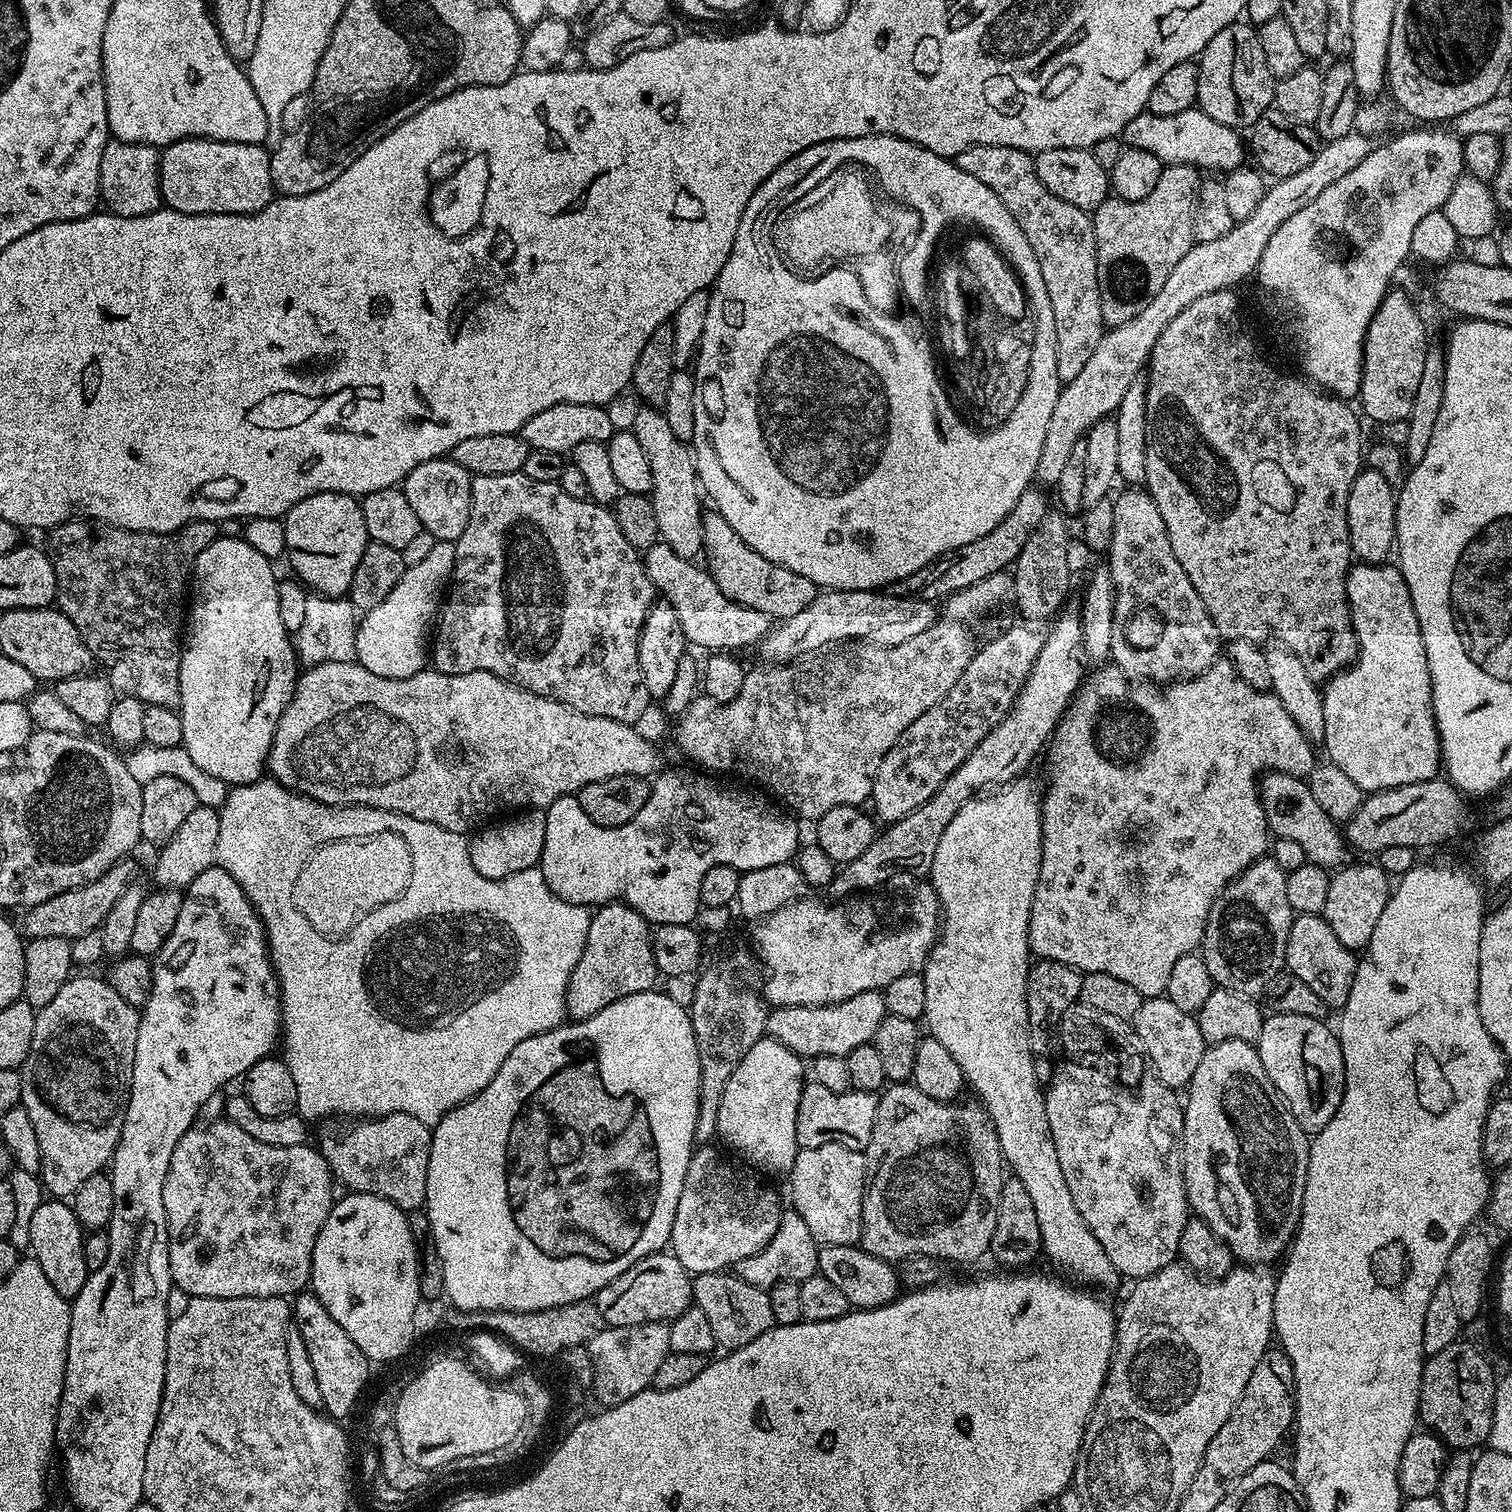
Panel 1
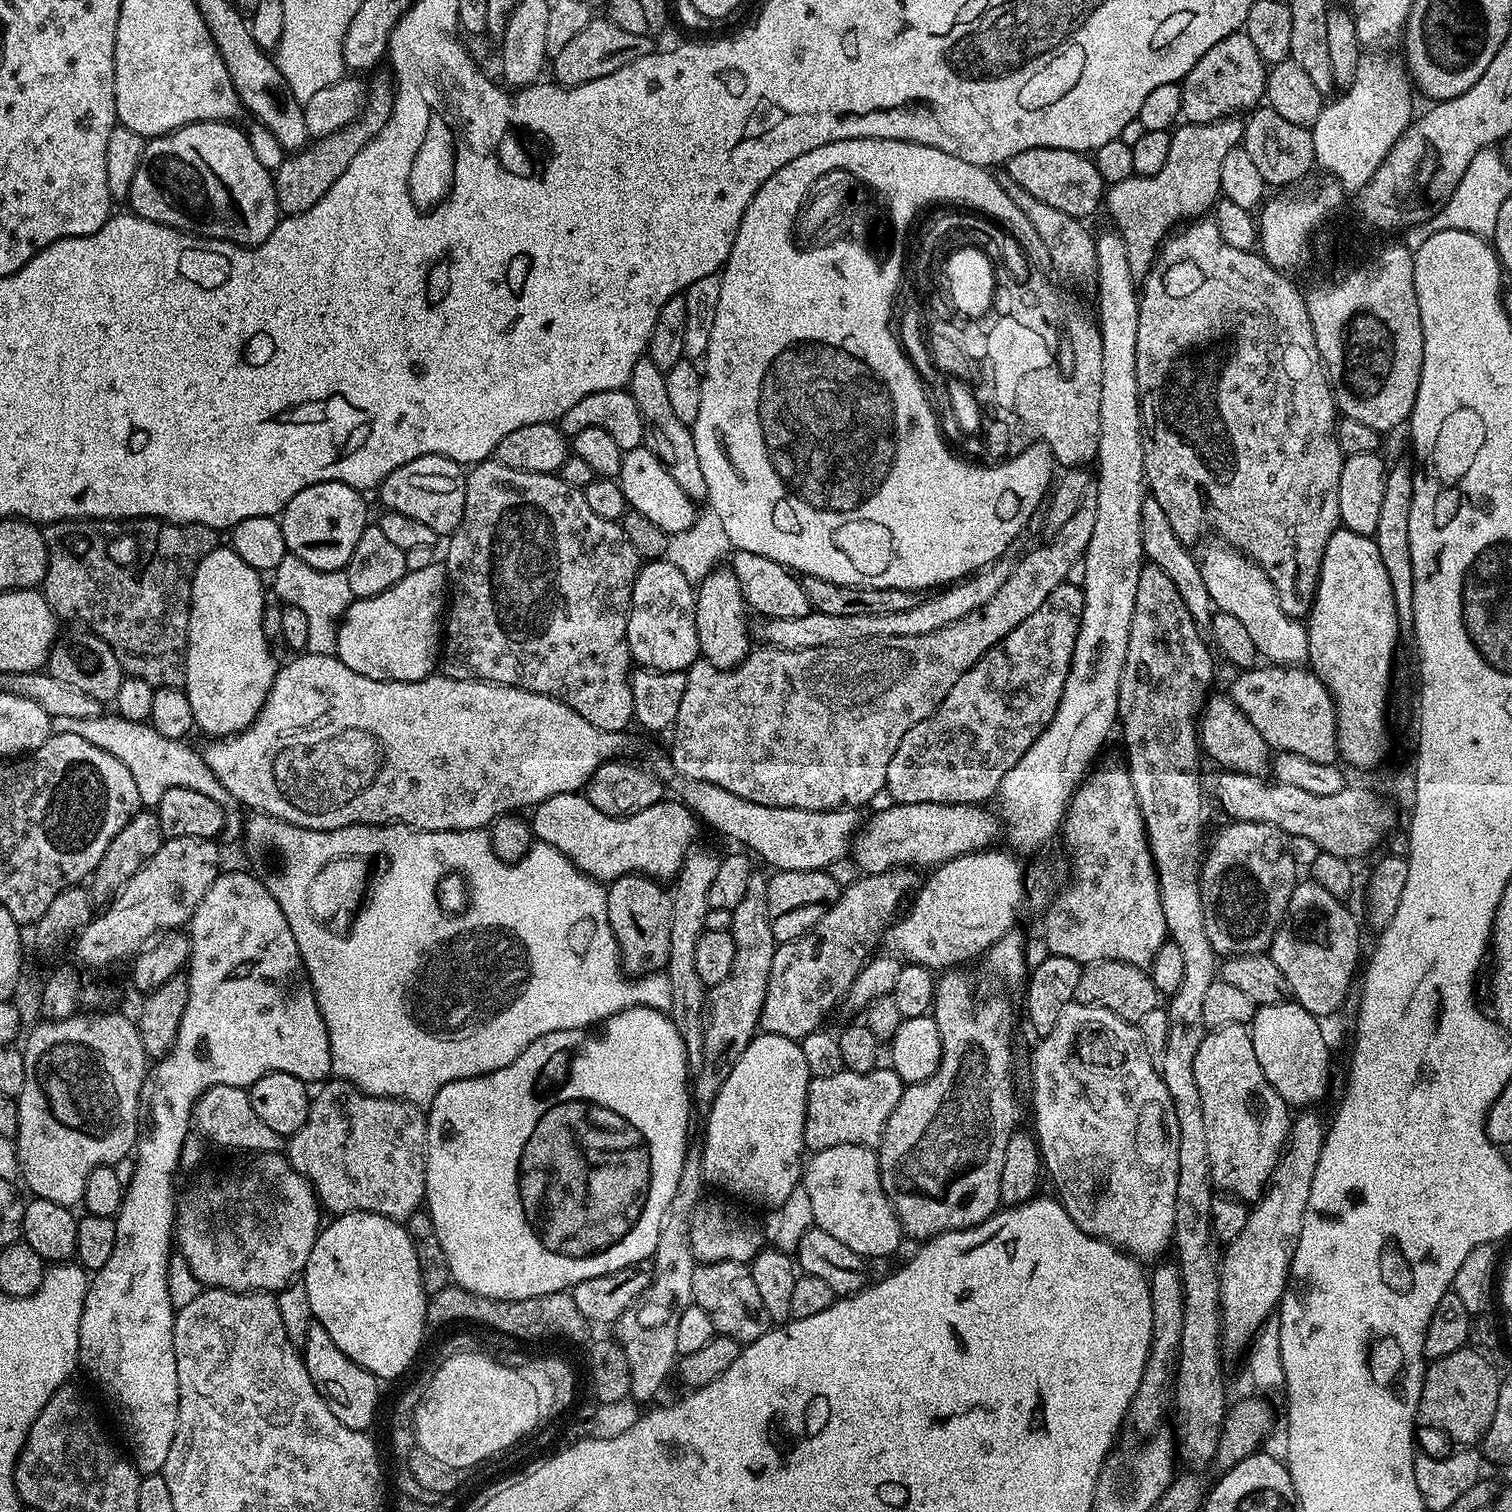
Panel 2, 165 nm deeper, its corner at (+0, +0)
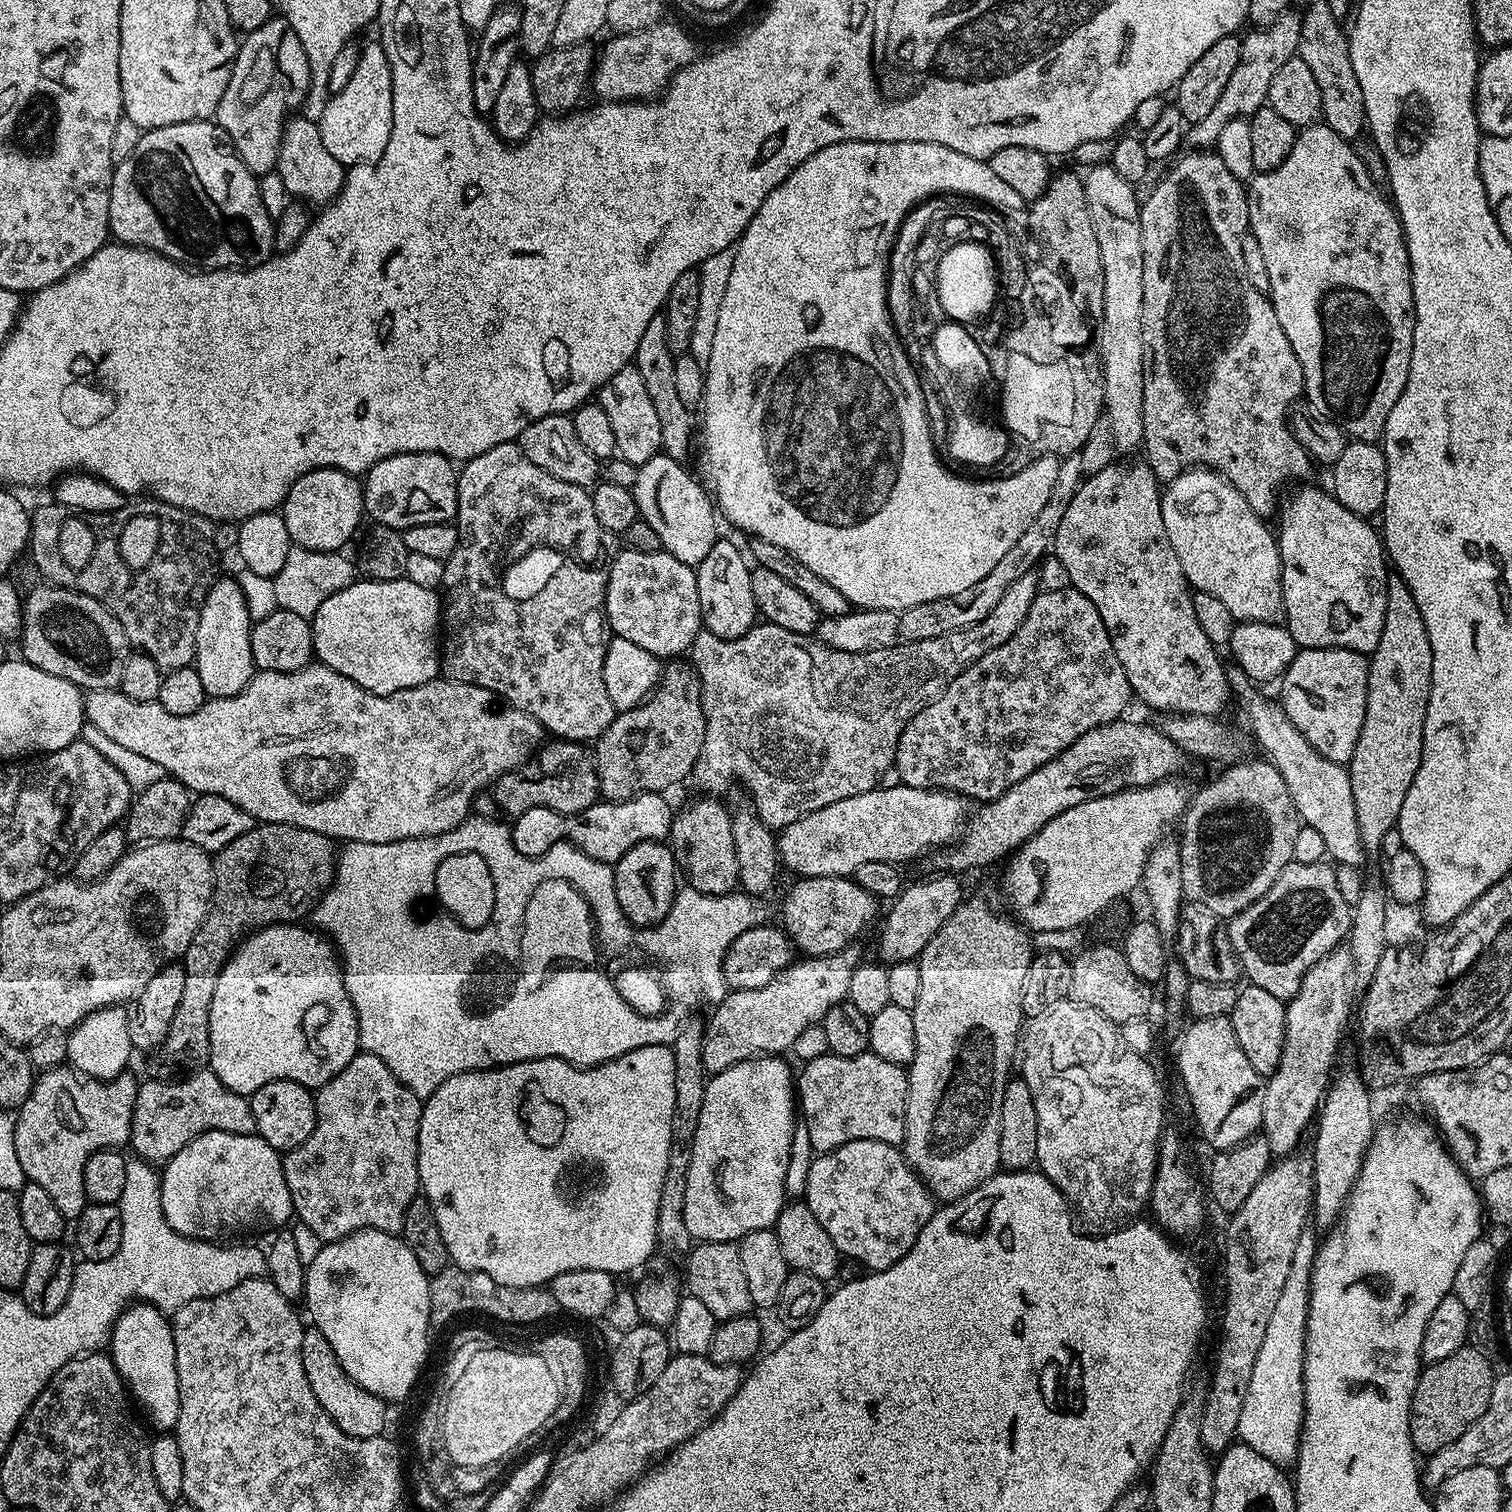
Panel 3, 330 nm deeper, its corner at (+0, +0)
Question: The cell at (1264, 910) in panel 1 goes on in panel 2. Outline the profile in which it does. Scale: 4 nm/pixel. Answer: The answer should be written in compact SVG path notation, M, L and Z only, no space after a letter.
M1238 820L1228 822L1228 825L1217 834L1212 840L1212 845L1207 845L1206 855L1203 857L1200 866L1200 897L1202 898L1202 910L1204 911L1204 925L1206 926L1206 938L1210 938L1210 946L1216 951L1217 957L1227 958L1229 956L1258 956L1267 953L1272 946L1272 939L1276 936L1276 932L1280 928L1280 923L1284 921L1284 917L1288 910L1288 903L1292 897L1298 883L1298 865L1294 862L1294 858L1288 849L1288 837L1282 830L1278 830L1274 826L1266 826L1262 822L1246 822Z

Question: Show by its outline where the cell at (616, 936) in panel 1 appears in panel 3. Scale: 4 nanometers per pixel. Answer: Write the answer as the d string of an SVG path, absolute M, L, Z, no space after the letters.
M647 840L622 854L622 858L614 865L614 886L616 887L616 897L618 906L624 911L624 916L634 926L655 926L660 924L670 914L672 903L676 901L678 891L678 869L676 859L672 856L671 847L667 843L658 840Z

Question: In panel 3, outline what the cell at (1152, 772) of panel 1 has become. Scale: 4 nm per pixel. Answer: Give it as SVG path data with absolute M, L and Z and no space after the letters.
M1300 648L1278 680L1278 702L1286 710L1286 718L1294 724L1322 758L1345 766L1354 758L1354 746L1358 746L1358 734L1362 734L1362 722L1366 718L1366 690L1368 689L1369 657L1349 648Z

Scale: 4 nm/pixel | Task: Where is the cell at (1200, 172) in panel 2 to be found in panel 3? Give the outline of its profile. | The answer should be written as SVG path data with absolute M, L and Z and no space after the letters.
M1287 10L1280 17L1264 27L1253 27L1252 33L1240 41L1238 66L1234 66L1234 74L1230 74L1230 82L1226 82L1226 90L1222 90L1222 98L1214 102L1214 110L1206 114L1206 118L1197 124L1189 124L1186 144L1192 150L1208 150L1215 145L1218 134L1222 134L1222 126L1226 122L1234 122L1241 118L1251 118L1258 109L1268 102L1268 91L1274 74L1285 62L1298 53L1298 34L1302 32L1301 13Z

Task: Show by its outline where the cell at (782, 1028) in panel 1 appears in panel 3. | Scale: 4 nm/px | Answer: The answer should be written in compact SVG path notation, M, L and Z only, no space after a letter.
M936 874L929 880L920 880L917 884L910 883L903 889L899 896L887 906L888 913L884 916L884 925L880 928L880 956L881 961L888 964L897 964L907 960L916 960L922 950L938 934L938 930L954 914L954 910L965 899L966 892L960 889L960 884L955 875Z

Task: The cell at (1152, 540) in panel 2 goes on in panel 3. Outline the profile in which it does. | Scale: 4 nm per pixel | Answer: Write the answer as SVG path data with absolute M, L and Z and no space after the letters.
M1229 667L1227 673L1231 695L1234 697L1235 703L1237 700L1241 710L1248 715L1248 724L1252 727L1252 736L1256 739L1257 746L1265 752L1261 753L1266 757L1269 764L1276 767L1278 774L1282 774L1282 782L1286 782L1286 790L1290 790L1290 798L1294 802L1296 813L1299 814L1301 821L1307 827L1318 830L1318 834L1322 837L1322 842L1328 851L1328 856L1336 864L1363 865L1362 862L1366 859L1366 853L1358 834L1358 813L1354 811L1354 790L1350 790L1347 767L1343 764L1330 762L1330 758L1322 758L1322 754L1318 754L1318 750L1314 750L1310 746L1310 742L1306 742L1306 738L1302 738L1302 734L1290 722L1290 718L1286 718L1284 707L1273 697L1271 700L1270 697L1263 696L1259 692L1261 689L1258 684L1251 680L1240 667Z

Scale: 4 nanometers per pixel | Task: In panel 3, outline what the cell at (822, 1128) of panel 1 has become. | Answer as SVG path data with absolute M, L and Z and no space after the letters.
M869 1050L854 1058L827 1054L814 1058L801 1068L798 1072L798 1112L806 1126L806 1134L810 1134L813 1153L832 1152L838 1146L846 1146L846 1142L859 1140L903 1145L908 1073L901 1065L886 1062L886 1058L878 1058Z

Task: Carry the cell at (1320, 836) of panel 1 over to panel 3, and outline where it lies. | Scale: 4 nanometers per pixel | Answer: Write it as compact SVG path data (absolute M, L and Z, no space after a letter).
M1113 462L1106 466L1106 470L1098 470L1098 474L1087 477L1080 481L1080 489L1070 498L1070 506L1066 506L1066 514L1062 518L1062 523L1058 526L1058 534L1054 545L1054 555L1062 566L1066 566L1066 574L1070 574L1070 585L1078 589L1102 614L1102 622L1110 634L1110 642L1114 646L1114 654L1118 662L1122 662L1122 670L1126 670L1126 678L1132 687L1132 695L1138 701L1141 700L1148 708L1157 708L1160 714L1179 714L1181 716L1210 716L1215 717L1216 712L1220 712L1230 704L1230 689L1228 687L1228 673L1226 664L1220 661L1217 645L1206 638L1202 626L1198 626L1198 618L1194 614L1193 593L1190 591L1188 579L1184 576L1182 562L1178 562L1178 554L1174 554L1174 546L1170 546L1170 534L1166 534L1166 522L1160 513L1160 497L1162 495L1161 485L1156 476L1152 473L1152 468L1147 462L1132 464L1129 468L1123 468L1120 462Z

